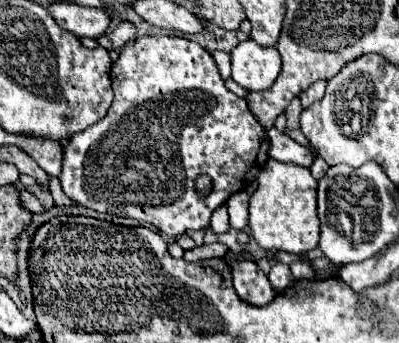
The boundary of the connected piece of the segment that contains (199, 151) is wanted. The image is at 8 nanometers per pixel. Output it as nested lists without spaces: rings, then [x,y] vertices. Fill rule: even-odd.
[[[139,36],[137,40],[125,44],[125,48],[121,50],[117,62],[111,68],[111,82],[113,82],[113,92],[115,92],[115,100],[107,112],[107,116],[103,120],[99,120],[97,124],[93,124],[91,128],[75,134],[67,144],[65,144],[65,152],[63,152],[63,168],[59,174],[59,182],[63,192],[77,204],[97,210],[97,212],[107,212],[113,216],[127,216],[127,218],[135,218],[139,222],[149,222],[153,224],[159,232],[167,234],[167,236],[181,236],[187,230],[205,230],[209,228],[209,218],[213,214],[213,210],[219,204],[225,204],[229,200],[231,194],[245,190],[255,176],[261,172],[263,164],[269,158],[269,138],[265,128],[255,120],[255,116],[251,114],[251,110],[247,108],[247,100],[235,96],[233,92],[227,90],[227,86],[223,84],[223,78],[219,76],[217,64],[213,60],[213,56],[201,48],[197,42],[179,38],[179,36]],[[199,174],[209,174],[213,178],[213,192],[207,198],[201,198],[195,192],[195,178]]]

